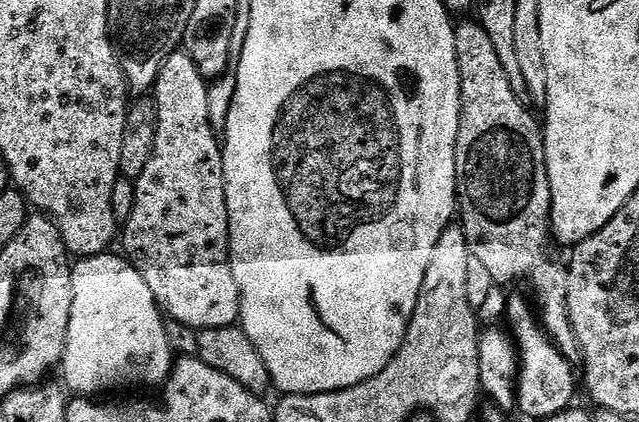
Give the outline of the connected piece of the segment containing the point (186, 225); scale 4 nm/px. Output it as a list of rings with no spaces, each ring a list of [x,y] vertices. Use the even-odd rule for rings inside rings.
[[[184,52],[170,54],[163,64],[151,97],[157,103],[155,148],[143,176],[135,180],[135,209],[123,223],[124,257],[147,280],[166,319],[195,331],[234,325],[241,316],[241,293],[229,263],[229,213],[223,172],[223,146],[208,118],[210,83]]]

